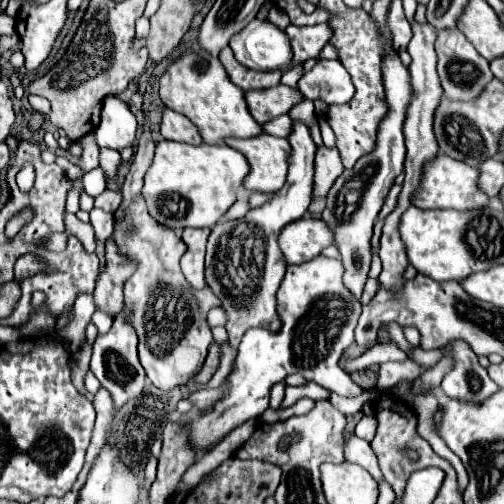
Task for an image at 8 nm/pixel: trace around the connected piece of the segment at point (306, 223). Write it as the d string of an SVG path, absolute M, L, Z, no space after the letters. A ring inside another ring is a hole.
M301 218L283 228L279 236L279 246L285 254L287 264L303 264L321 254L323 248L331 246L333 232L323 220Z

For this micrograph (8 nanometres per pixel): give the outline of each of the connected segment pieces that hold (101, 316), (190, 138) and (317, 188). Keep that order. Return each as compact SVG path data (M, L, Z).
M95 312L93 314L93 324L97 326L97 334L107 334L109 332L109 328L111 328L111 324L113 324L113 318L111 316L107 316L105 312Z
M173 110L163 112L163 122L161 122L161 134L165 140L175 140L175 142L185 142L185 144L201 144L201 134L197 126L185 118L183 114L177 114Z
M319 148L315 156L315 186L313 186L313 198L325 198L331 184L337 180L337 176L343 172L343 164L337 150Z

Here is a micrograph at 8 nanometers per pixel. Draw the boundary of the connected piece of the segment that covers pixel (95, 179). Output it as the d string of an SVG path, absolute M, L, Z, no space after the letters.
M102 168L93 169L82 178L84 190L93 198L100 195L106 189L106 181Z

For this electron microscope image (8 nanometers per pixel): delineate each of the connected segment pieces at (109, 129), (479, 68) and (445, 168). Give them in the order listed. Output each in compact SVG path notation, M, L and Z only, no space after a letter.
M107 96L101 110L101 122L95 128L97 144L101 148L107 146L113 150L121 150L135 142L135 132L137 120L129 106L117 96Z
M457 28L437 32L435 50L439 56L437 70L441 76L441 86L445 90L445 96L451 100L461 100L461 102L477 100L479 92L483 92L483 88L493 80L493 72L489 70L489 62L483 56L479 56L479 52L473 48L473 44Z
M439 154L435 160L431 160L431 164L425 166L421 188L415 192L413 204L417 208L453 208L453 210L483 208L489 204L489 198L487 198L487 194L479 192L477 178L479 178L477 168L457 162L445 154Z

